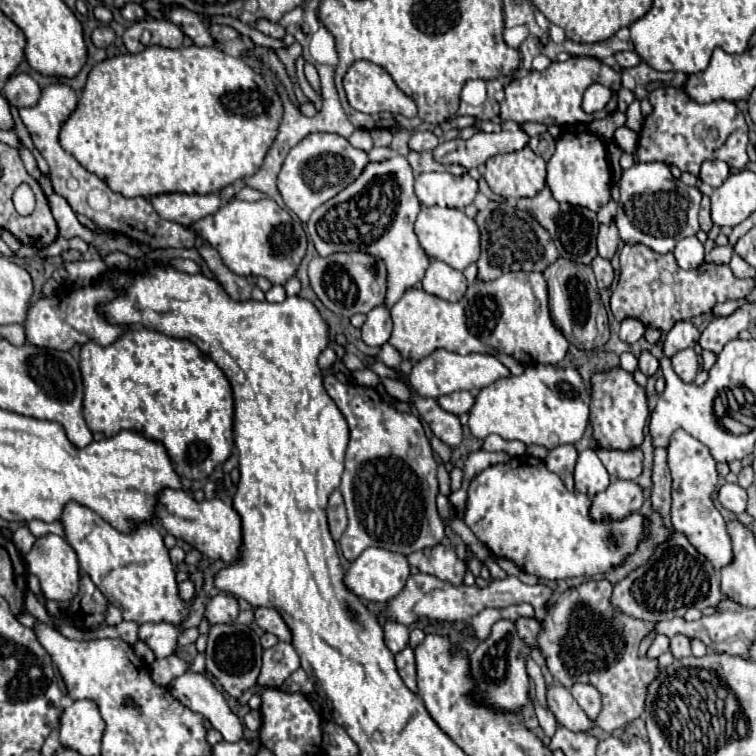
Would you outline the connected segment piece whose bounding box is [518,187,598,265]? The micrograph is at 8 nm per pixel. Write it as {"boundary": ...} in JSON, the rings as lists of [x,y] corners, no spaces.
{"boundary":[[[544,187],[532,199],[518,199],[518,209],[530,211],[530,215],[534,215],[534,219],[538,219],[538,223],[554,239],[554,245],[558,247],[560,257],[576,261],[576,263],[584,263],[584,265],[592,263],[592,259],[596,257],[596,235],[598,235],[596,213],[592,213],[590,209],[584,209],[584,207],[572,207],[568,203],[558,203],[552,197],[548,187]]]}

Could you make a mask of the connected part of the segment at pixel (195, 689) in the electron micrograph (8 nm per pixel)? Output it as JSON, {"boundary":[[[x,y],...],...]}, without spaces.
{"boundary":[[[184,673],[172,681],[172,695],[190,711],[204,715],[228,743],[236,743],[244,735],[242,721],[230,711],[222,693],[202,673]]]}

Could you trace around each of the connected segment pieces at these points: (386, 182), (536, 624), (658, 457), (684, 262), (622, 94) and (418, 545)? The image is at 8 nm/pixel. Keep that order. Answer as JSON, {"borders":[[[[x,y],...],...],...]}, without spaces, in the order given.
{"borders":[[[[396,155],[382,163],[368,163],[350,187],[342,189],[334,199],[326,201],[312,213],[306,227],[320,257],[362,251],[382,259],[388,271],[384,305],[392,307],[406,289],[414,287],[422,279],[430,265],[430,259],[420,249],[414,235],[414,221],[418,213],[420,201],[414,193],[412,167],[402,155]]],[[[520,617],[520,619],[514,621],[514,625],[516,625],[516,631],[518,631],[518,637],[526,643],[526,647],[536,649],[538,647],[538,635],[542,631],[542,623],[538,619]]],[[[654,447],[654,471],[652,471],[652,507],[658,509],[666,525],[670,525],[670,489],[672,489],[672,477],[670,467],[666,463],[666,447]]],[[[686,237],[678,241],[672,253],[682,269],[696,269],[704,263],[704,247],[696,237]]],[[[620,87],[616,97],[618,97],[618,109],[620,111],[626,111],[626,107],[634,101],[634,93],[630,89],[626,89],[626,87]]],[[[334,375],[324,377],[324,387],[336,407],[348,421],[350,441],[346,449],[346,469],[342,473],[340,493],[348,511],[348,527],[342,535],[340,549],[348,561],[358,559],[358,555],[368,547],[380,547],[394,553],[410,555],[414,551],[434,547],[444,539],[444,523],[436,509],[436,459],[428,437],[424,435],[422,423],[412,413],[400,413],[382,401],[380,393],[372,387],[344,385]]]]}

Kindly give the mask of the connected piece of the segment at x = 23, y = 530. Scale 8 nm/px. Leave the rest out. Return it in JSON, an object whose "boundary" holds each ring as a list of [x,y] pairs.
{"boundary":[[[22,525],[22,527],[20,527],[18,531],[14,531],[14,535],[12,535],[12,541],[14,541],[16,549],[20,551],[20,555],[26,555],[26,553],[32,549],[34,539],[36,539],[36,537],[32,537],[32,533],[30,533],[30,529],[28,529],[26,525]]]}

